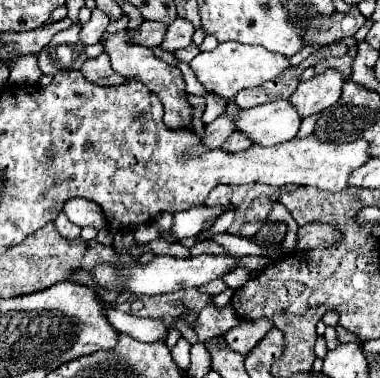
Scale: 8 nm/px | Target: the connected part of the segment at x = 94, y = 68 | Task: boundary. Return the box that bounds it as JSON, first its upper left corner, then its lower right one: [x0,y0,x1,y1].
[80,53,126,85]

